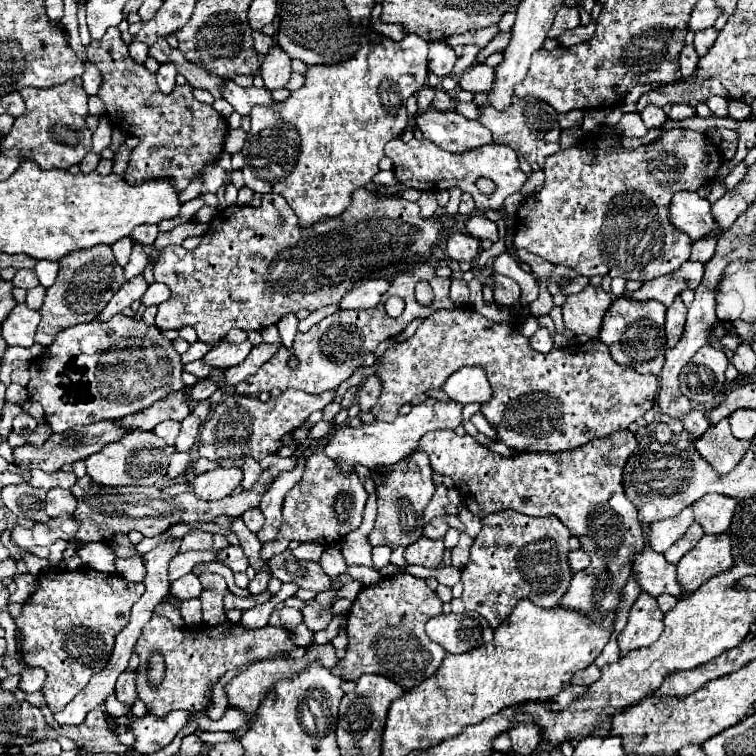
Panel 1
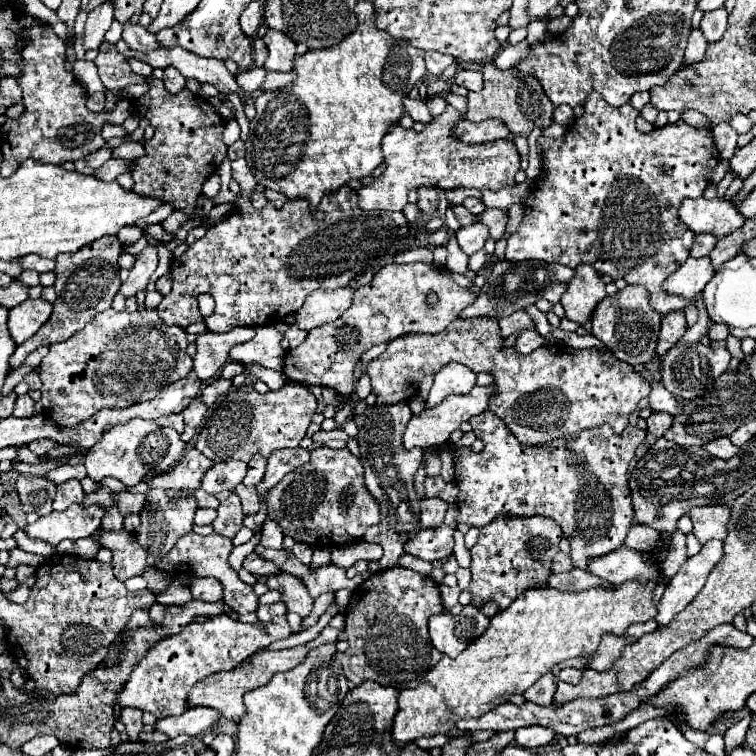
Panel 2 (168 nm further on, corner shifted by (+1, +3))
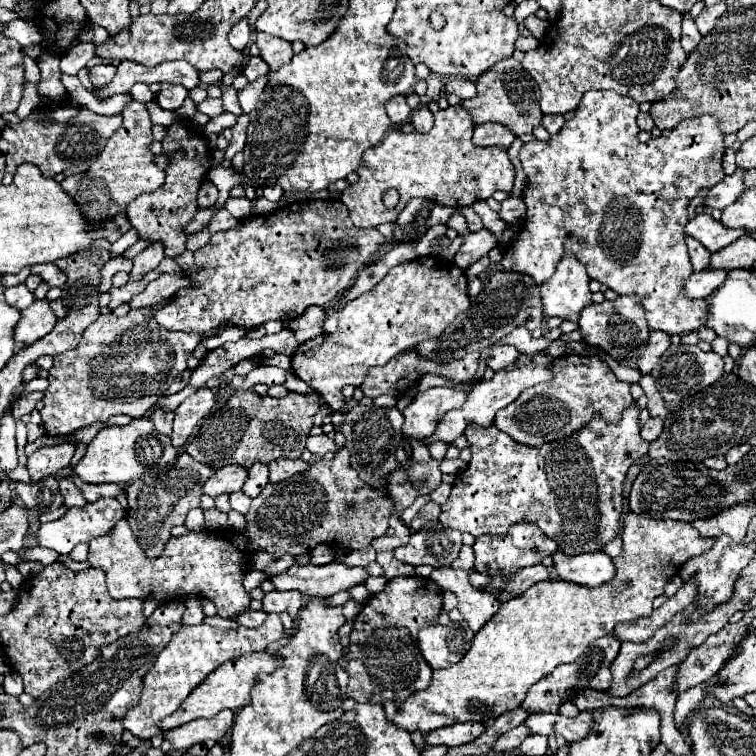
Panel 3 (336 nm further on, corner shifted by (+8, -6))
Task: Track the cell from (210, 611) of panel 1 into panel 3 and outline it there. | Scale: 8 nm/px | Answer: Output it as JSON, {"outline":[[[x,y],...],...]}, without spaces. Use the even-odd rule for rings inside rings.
{"outline":[[[197,595],[185,597],[185,613],[183,613],[183,625],[199,625],[205,619],[201,599]]]}

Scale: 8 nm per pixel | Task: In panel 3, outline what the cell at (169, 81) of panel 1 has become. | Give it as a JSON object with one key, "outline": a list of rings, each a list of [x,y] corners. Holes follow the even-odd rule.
{"outline":[[[161,83],[161,89],[157,93],[157,103],[159,107],[167,111],[175,111],[183,105],[187,99],[187,89],[183,85],[173,85],[173,83]]]}

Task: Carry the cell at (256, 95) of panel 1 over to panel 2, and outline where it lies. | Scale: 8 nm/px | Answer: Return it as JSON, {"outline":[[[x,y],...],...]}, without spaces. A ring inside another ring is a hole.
{"outline":[[[120,40],[116,44],[116,48],[126,58],[142,60],[142,62],[150,64],[152,68],[164,70],[168,66],[174,66],[176,70],[182,72],[182,76],[196,78],[198,82],[208,82],[208,84],[216,86],[220,90],[220,94],[224,94],[224,96],[228,96],[230,92],[236,92],[238,96],[242,96],[240,86],[236,84],[236,78],[226,70],[222,60],[194,56],[192,52],[186,52],[184,48],[170,48],[170,50],[158,48],[152,52],[134,52],[134,50],[130,50],[130,46],[124,40]]]}

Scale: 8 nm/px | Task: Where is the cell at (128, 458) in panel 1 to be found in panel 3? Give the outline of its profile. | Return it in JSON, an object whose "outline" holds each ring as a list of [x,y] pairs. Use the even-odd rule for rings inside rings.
{"outline":[[[135,419],[129,425],[113,425],[101,429],[95,439],[87,445],[85,457],[73,467],[73,471],[85,483],[119,483],[129,485],[145,473],[165,473],[177,461],[177,449],[171,445],[169,437],[155,433],[149,419]]]}

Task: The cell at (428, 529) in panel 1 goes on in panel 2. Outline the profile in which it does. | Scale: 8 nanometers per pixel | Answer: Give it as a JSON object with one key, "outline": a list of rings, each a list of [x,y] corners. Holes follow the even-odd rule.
{"outline":[[[422,498],[420,500],[420,522],[424,528],[432,528],[444,522],[448,504],[440,498]]]}

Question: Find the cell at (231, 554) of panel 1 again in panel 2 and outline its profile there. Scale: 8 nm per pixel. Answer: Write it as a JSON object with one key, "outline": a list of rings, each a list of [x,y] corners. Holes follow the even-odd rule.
{"outline":[[[256,552],[250,554],[250,556],[244,560],[244,568],[246,568],[248,572],[252,572],[254,576],[274,576],[274,574],[280,574],[280,572],[282,572],[274,562],[260,558]]]}

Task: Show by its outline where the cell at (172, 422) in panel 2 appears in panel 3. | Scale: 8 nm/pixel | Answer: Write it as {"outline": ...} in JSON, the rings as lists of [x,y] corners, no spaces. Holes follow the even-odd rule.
{"outline":[[[155,411],[151,415],[151,421],[159,433],[163,433],[163,435],[173,433],[173,413],[171,411]]]}

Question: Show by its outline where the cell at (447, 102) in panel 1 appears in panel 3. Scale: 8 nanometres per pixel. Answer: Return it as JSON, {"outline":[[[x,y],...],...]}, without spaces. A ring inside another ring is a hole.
{"outline":[[[419,107],[419,109],[413,113],[411,123],[415,125],[415,131],[427,133],[427,131],[433,127],[433,113],[431,113],[427,107]]]}

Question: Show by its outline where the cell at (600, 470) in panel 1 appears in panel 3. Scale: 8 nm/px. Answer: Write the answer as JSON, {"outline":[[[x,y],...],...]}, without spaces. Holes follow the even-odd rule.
{"outline":[[[635,403],[617,425],[595,417],[571,437],[541,447],[519,445],[493,425],[469,425],[465,437],[473,457],[467,469],[455,477],[451,495],[441,505],[439,521],[473,537],[485,533],[505,535],[513,523],[529,521],[557,541],[559,549],[569,557],[601,551],[605,543],[619,535],[625,473],[649,449],[649,443],[639,435],[639,409]]]}

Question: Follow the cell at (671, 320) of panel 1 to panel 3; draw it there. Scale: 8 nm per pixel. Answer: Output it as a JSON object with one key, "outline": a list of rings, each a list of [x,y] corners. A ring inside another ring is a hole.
{"outline":[[[651,331],[651,337],[647,341],[647,347],[639,359],[639,371],[641,373],[651,373],[651,369],[659,363],[661,355],[667,351],[671,345],[671,337],[663,331]]]}

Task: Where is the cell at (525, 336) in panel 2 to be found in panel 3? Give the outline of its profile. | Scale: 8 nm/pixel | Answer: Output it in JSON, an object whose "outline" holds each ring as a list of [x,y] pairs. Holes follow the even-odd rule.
{"outline":[[[501,345],[501,347],[495,347],[495,349],[491,351],[491,357],[489,357],[487,365],[489,365],[493,371],[499,371],[499,369],[505,369],[507,365],[515,363],[515,359],[519,359],[519,357],[521,357],[521,353],[519,353],[515,347],[511,347],[511,345]]]}

